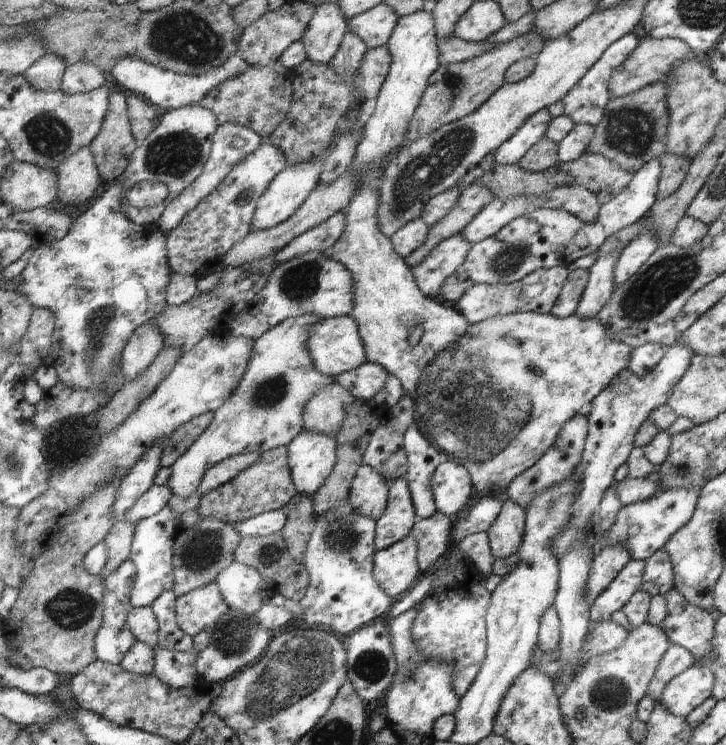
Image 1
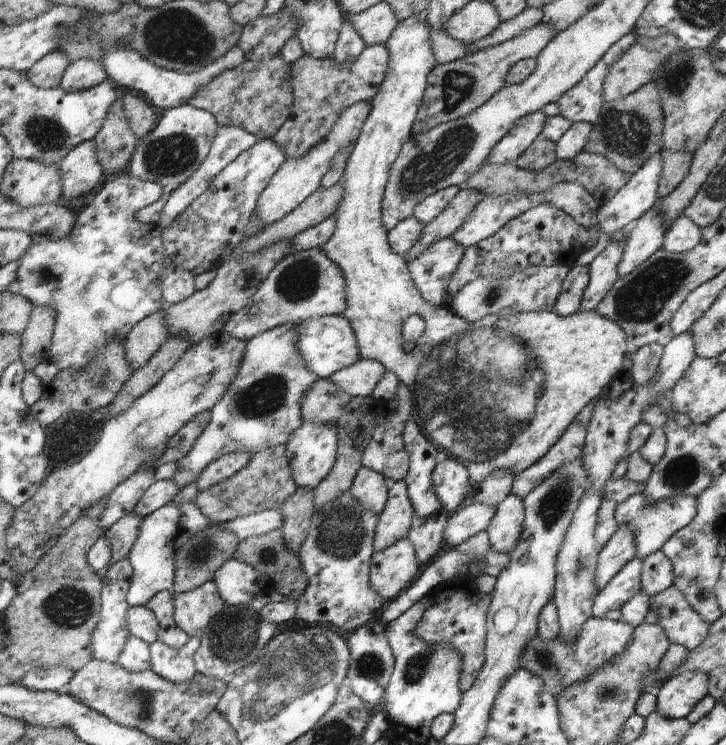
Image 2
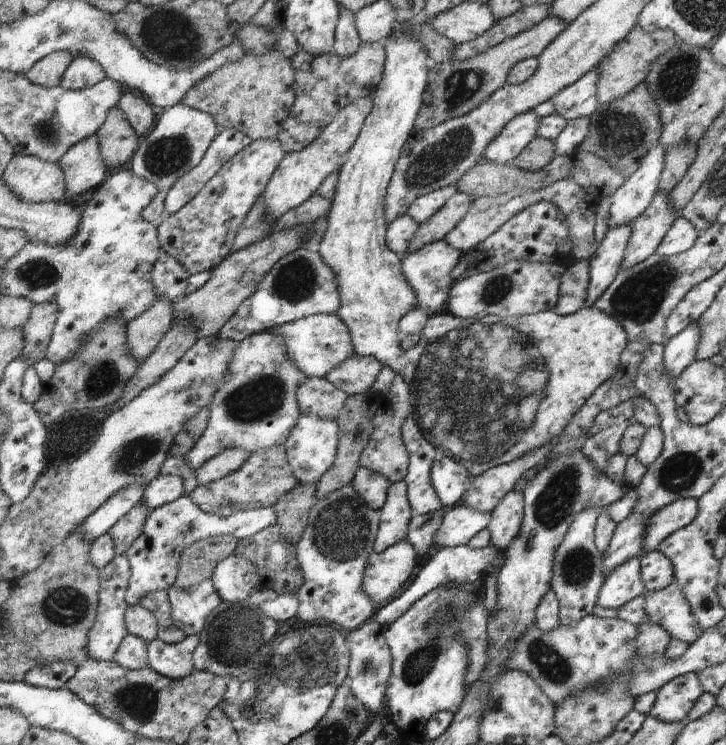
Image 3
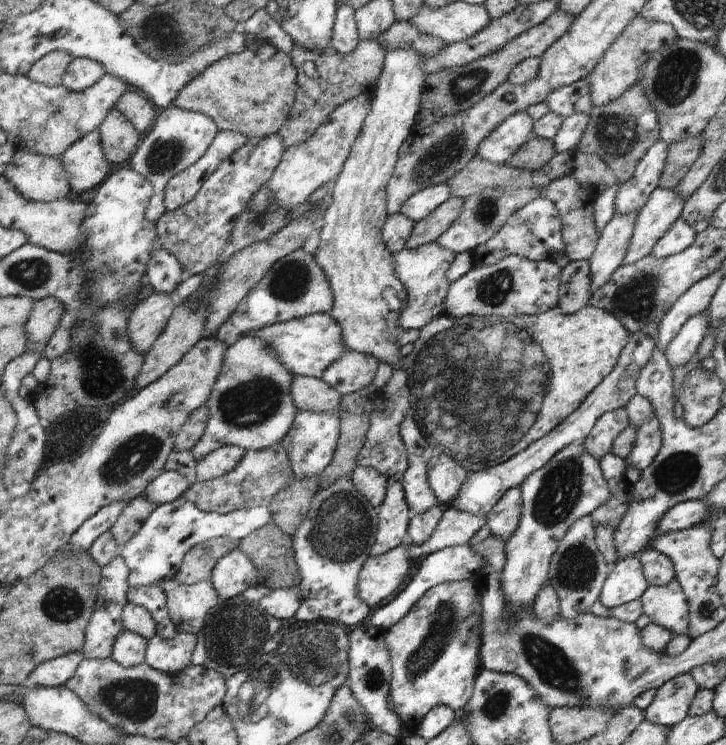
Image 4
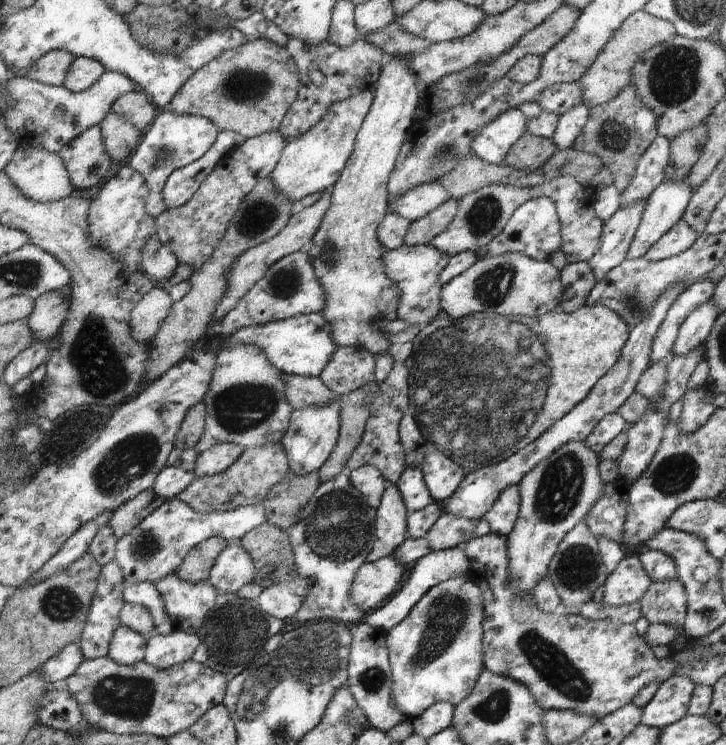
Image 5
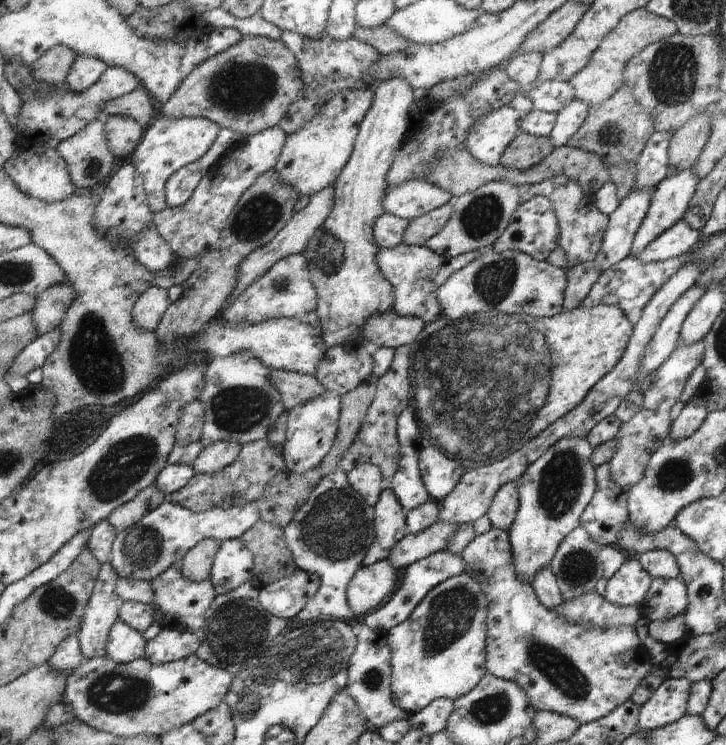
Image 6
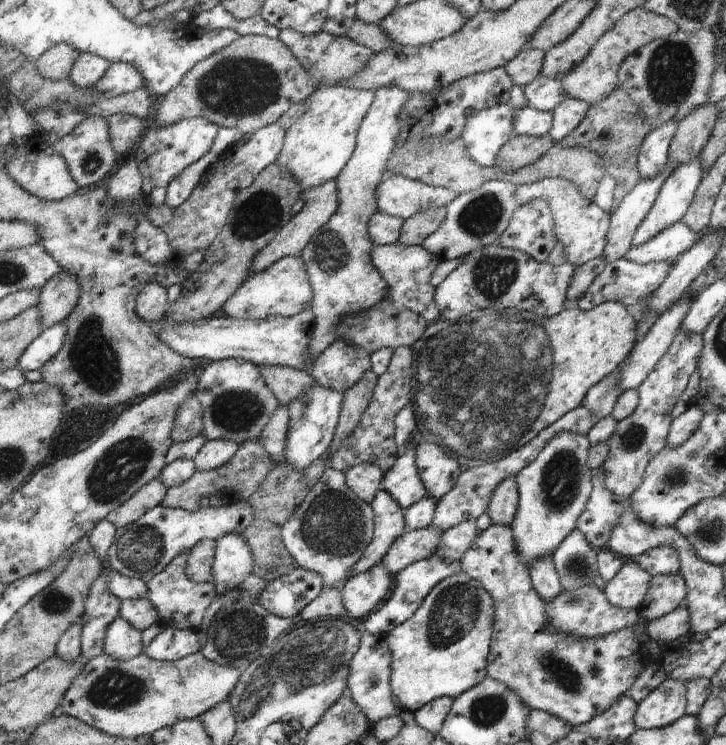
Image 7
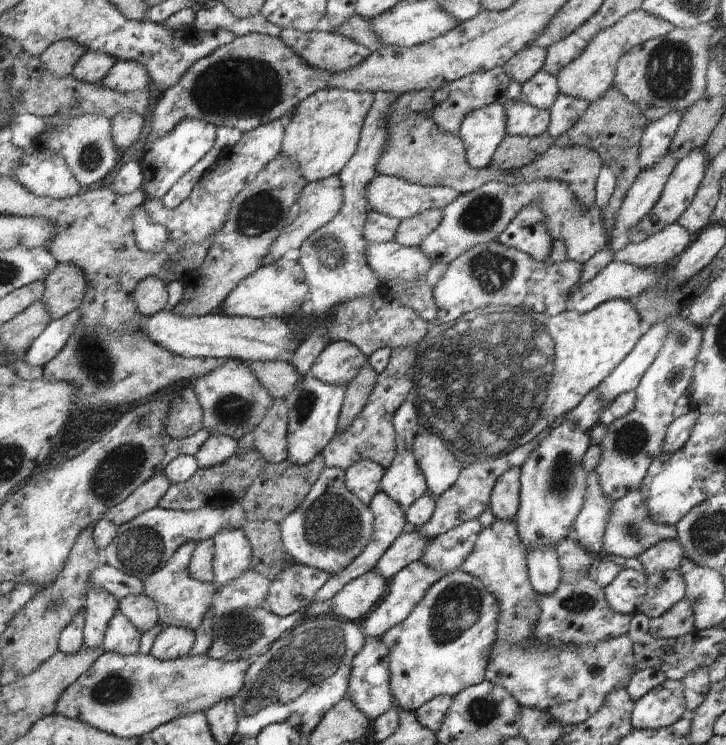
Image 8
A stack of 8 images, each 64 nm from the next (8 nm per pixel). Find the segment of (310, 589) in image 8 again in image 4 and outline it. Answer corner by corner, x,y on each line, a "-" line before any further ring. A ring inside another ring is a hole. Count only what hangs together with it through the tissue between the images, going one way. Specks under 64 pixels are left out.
296,586
271,589
267,596
263,596
257,602
257,606
276,619
294,616
300,604
301,595

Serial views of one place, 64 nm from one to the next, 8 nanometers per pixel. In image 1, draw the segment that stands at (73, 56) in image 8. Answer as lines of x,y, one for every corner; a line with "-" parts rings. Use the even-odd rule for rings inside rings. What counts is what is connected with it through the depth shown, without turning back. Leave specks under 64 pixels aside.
47,52
33,62
33,65
24,71
22,76
33,89
55,91
59,89
65,68
65,62
59,56

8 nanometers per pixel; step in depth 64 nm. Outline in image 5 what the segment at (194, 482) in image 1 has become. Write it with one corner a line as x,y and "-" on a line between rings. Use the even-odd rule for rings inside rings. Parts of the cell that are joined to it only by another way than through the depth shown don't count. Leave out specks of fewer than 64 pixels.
237,344
216,351
215,368
202,403
205,406
204,429
193,448
197,454
221,443
231,443
242,450
263,446
287,430
289,415
293,412
285,400
281,372
273,368
253,344

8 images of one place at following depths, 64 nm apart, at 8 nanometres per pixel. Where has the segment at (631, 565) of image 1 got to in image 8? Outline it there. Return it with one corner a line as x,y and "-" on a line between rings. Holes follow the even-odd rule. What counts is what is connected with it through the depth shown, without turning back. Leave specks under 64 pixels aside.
631,568
621,569
611,582
602,587
607,604
619,614
635,614
647,588
645,573

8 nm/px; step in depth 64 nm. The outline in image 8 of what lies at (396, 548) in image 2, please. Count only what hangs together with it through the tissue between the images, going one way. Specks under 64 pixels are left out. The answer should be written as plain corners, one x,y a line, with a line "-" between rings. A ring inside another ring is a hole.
369,570
349,580
331,597
329,612
349,622
359,620
375,606
385,591
386,581
375,570

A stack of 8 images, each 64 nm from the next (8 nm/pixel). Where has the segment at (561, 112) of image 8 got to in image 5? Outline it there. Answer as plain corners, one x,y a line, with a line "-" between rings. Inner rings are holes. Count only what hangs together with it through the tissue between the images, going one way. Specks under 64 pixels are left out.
579,104
579,106
573,106
571,110
567,110
565,114
558,116
555,132
551,136
553,146
556,150
565,150
571,148
573,140
579,136
581,128
585,126
587,122
588,105

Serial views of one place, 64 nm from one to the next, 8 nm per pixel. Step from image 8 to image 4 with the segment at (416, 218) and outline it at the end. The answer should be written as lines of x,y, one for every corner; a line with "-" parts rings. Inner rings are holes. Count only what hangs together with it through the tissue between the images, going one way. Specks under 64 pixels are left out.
450,196
423,220
413,223
411,234
405,240
405,248
413,250
424,244
433,243
457,220
463,210
463,199

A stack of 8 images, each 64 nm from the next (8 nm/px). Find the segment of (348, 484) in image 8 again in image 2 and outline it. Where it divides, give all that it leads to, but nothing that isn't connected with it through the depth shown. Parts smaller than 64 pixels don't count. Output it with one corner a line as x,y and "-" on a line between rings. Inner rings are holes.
360,467
348,492
362,508
379,515
386,502
387,483
377,472

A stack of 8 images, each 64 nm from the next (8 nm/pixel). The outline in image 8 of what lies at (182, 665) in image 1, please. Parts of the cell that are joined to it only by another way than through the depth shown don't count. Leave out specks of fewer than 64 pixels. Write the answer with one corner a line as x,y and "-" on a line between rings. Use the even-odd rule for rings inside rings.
166,627
155,636
148,655
160,661
179,659
191,650
193,644
195,636
192,630

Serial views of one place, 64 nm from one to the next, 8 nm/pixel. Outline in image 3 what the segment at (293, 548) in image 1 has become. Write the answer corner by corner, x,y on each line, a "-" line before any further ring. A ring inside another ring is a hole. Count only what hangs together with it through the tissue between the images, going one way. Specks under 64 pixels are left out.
315,483
299,484
283,494
271,507
277,520
283,538
289,544
297,544
301,538
301,531
307,524
307,514
315,504

